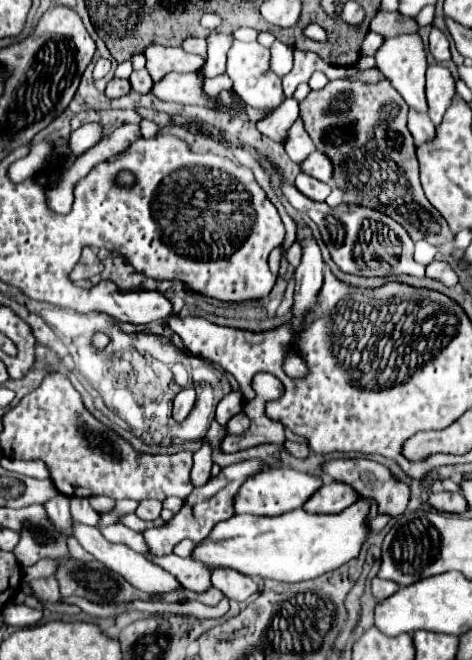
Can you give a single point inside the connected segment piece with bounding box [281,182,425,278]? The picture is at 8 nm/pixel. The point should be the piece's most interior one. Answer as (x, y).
(355, 236)

